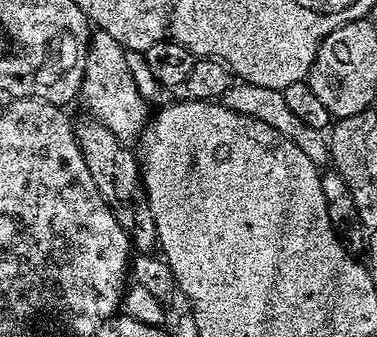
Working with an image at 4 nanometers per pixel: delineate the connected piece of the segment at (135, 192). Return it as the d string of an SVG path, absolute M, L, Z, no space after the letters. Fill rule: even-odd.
M94 119L86 120L74 126L75 138L85 159L85 167L89 167L89 175L93 175L93 183L97 183L97 191L101 191L117 223L121 223L121 227L127 232L132 246L139 253L151 253L158 246L159 236L157 227L153 223L153 211L149 211L147 192L143 189L140 162L136 154L134 157L127 150L128 146L105 126Z

